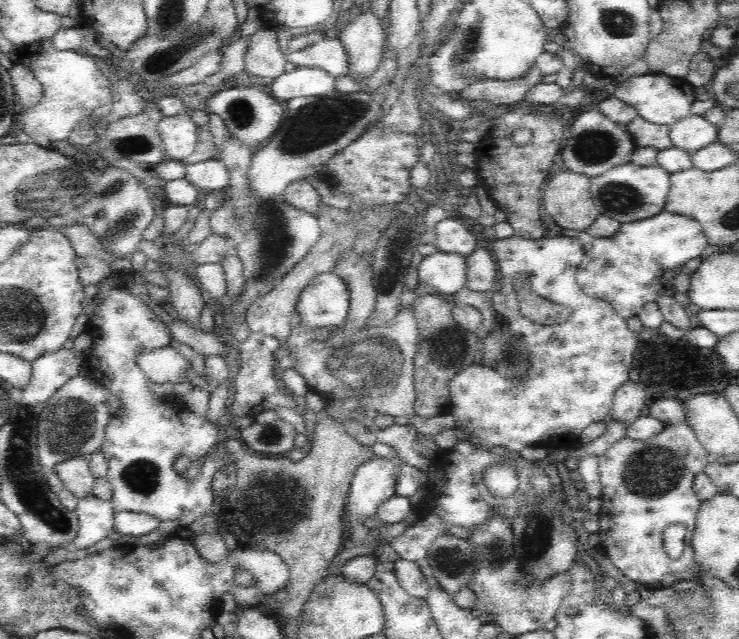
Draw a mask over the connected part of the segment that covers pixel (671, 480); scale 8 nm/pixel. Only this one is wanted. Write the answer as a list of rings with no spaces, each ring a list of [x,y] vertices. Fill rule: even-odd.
[[[686,420],[665,427],[663,432],[650,440],[638,441],[624,437],[618,441],[598,457],[602,504],[598,514],[600,530],[597,532],[597,548],[630,580],[653,590],[672,587],[680,580],[699,580],[704,574],[694,560],[691,540],[701,502],[693,489],[693,482],[696,474],[706,468],[711,458],[710,454],[699,443],[698,437]],[[672,524],[682,524],[686,528],[685,549],[677,559],[668,556],[664,549],[663,533]]]

